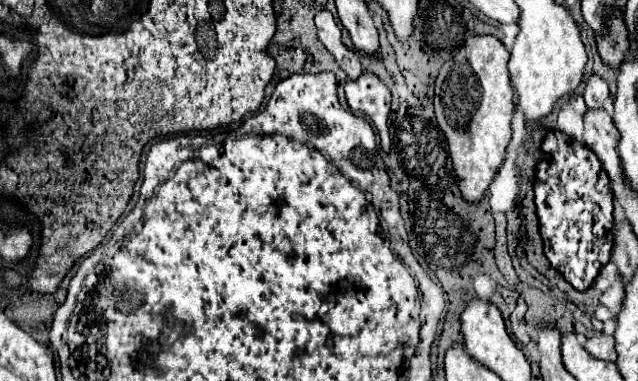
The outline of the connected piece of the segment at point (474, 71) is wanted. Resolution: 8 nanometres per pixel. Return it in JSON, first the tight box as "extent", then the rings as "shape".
{"extent":[434,35,512,203],"shape":[[[472,35],[466,39],[464,47],[458,51],[458,55],[444,63],[444,67],[440,69],[440,75],[436,79],[436,95],[434,95],[434,111],[436,111],[436,121],[438,127],[444,131],[446,139],[448,139],[448,151],[454,163],[454,171],[458,175],[458,187],[460,193],[466,201],[476,203],[478,199],[484,197],[486,189],[490,187],[494,173],[498,171],[498,167],[504,161],[506,155],[506,147],[510,143],[512,137],[512,129],[510,129],[510,121],[512,121],[512,85],[510,85],[510,77],[508,77],[508,57],[510,53],[506,51],[506,47],[502,45],[500,39],[496,39],[494,35]]]}

